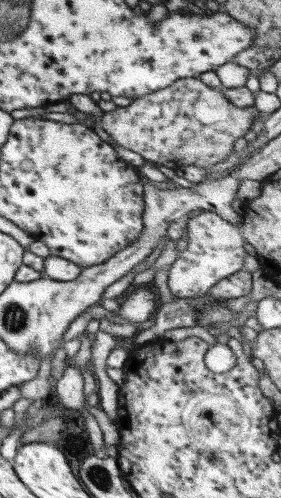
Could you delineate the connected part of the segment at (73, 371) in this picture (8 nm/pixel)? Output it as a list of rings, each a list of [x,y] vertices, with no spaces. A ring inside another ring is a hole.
[[[74,365],[65,367],[64,374],[56,384],[51,398],[67,409],[81,411],[85,403],[85,381],[79,370]]]

